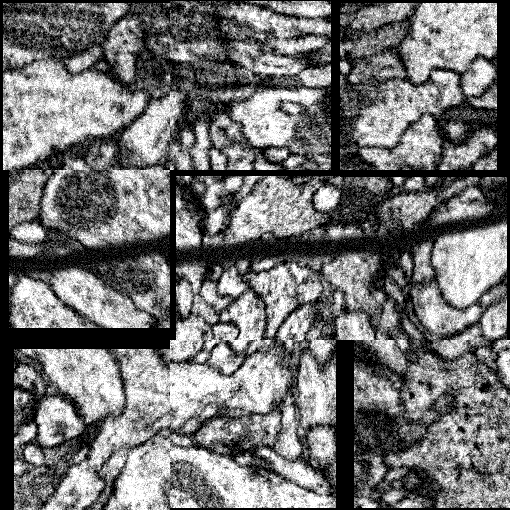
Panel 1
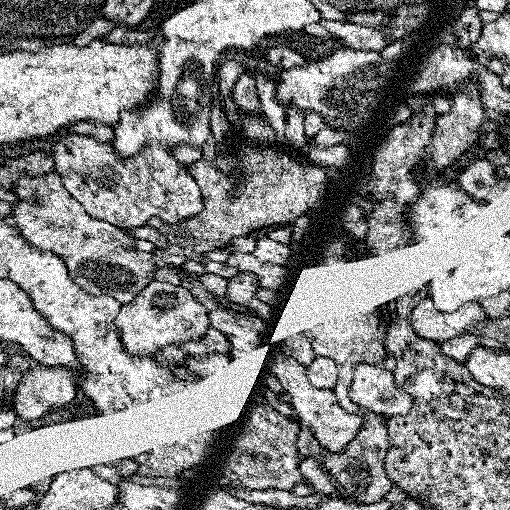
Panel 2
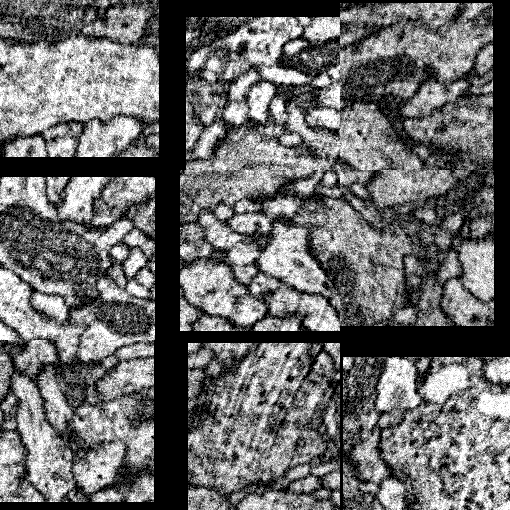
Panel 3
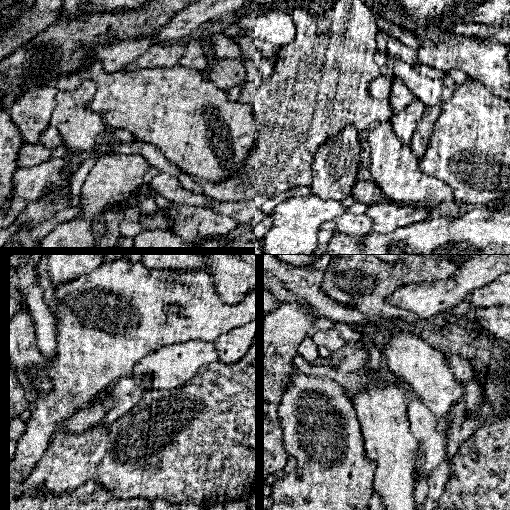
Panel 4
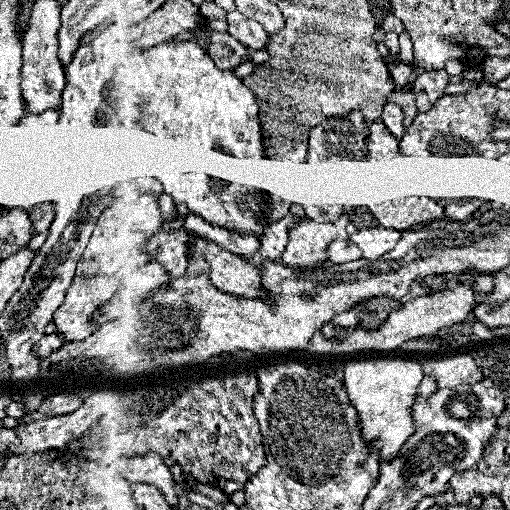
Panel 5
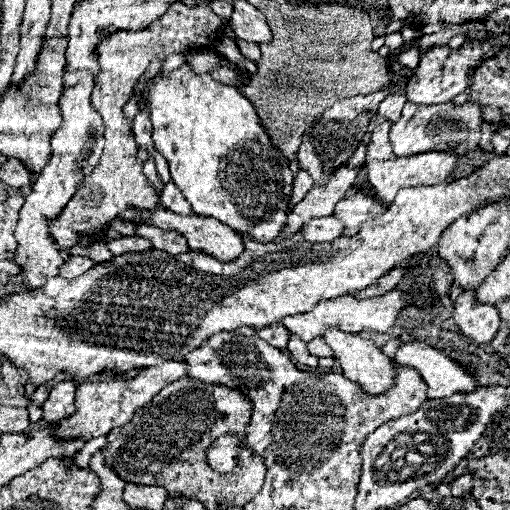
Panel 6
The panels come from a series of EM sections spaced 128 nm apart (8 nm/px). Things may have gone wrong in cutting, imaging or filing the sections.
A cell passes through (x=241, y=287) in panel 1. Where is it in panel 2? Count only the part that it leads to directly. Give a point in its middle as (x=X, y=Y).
(x=241, y=286)

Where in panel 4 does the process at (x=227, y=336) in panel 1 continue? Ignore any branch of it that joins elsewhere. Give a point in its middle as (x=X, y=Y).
(x=128, y=391)

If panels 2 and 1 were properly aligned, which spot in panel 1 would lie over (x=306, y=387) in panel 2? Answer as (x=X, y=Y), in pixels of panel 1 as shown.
(x=312, y=325)

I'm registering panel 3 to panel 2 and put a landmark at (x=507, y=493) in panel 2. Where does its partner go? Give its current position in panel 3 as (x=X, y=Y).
(x=479, y=490)

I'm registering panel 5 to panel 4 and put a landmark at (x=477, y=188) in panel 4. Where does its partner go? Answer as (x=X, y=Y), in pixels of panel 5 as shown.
(x=461, y=207)

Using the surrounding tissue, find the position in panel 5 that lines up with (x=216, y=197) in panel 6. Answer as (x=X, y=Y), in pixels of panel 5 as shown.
(x=211, y=206)

